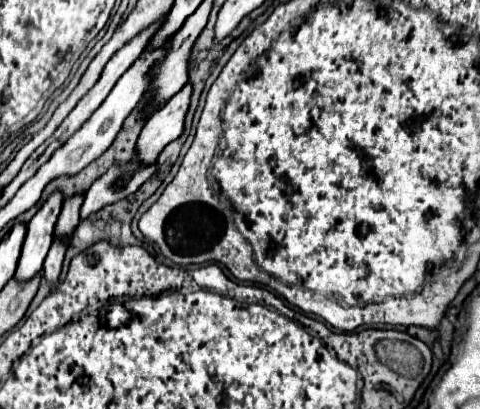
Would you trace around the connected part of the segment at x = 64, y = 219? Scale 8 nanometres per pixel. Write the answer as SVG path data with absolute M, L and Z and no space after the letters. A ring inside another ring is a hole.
M73 196L63 202L63 210L55 224L55 238L67 238L67 242L71 240L71 236L79 224L81 202L83 202L83 196Z

